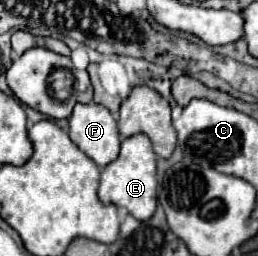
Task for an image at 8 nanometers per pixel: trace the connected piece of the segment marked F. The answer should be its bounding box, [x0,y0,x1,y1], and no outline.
[69,104,121,168]

